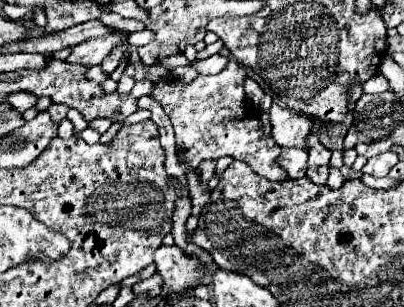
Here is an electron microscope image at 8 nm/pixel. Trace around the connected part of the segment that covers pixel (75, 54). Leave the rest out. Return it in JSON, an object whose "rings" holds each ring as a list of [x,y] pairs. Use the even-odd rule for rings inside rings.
{"rings":[[[107,33],[103,37],[79,43],[77,47],[73,47],[71,55],[67,57],[67,63],[77,63],[85,67],[99,65],[113,51],[113,47],[123,41],[127,41],[127,33]]]}

